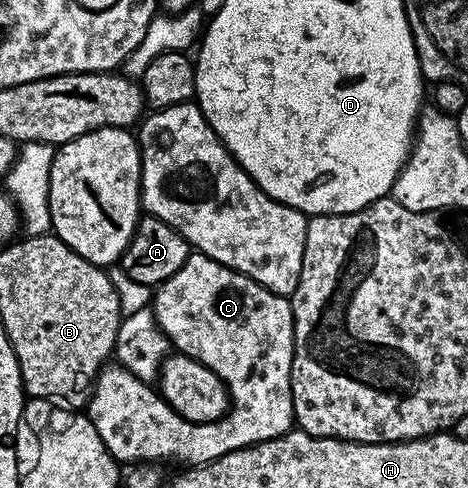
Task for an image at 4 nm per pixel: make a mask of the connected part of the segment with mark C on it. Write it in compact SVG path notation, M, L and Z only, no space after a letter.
M191 253L184 261L184 265L180 265L180 269L176 269L176 273L172 273L172 277L168 277L163 283L158 284L153 295L154 303L152 303L152 310L155 321L157 321L159 329L170 340L173 350L192 357L204 364L208 369L212 369L212 373L216 373L216 377L220 377L226 385L226 392L230 395L231 408L221 419L217 419L211 423L190 423L188 420L180 418L149 382L133 376L128 369L122 367L118 362L111 362L109 365L103 367L98 372L97 377L94 378L94 386L90 388L88 414L92 425L96 425L96 433L100 433L104 445L109 449L115 460L121 461L123 464L126 462L126 465L138 465L141 463L158 465L161 464L161 459L175 459L178 463L186 463L182 465L201 465L224 457L236 449L252 447L256 443L275 439L291 431L295 426L294 406L292 405L292 377L290 376L290 366L292 365L292 357L294 356L294 315L290 311L290 300L287 296L274 295L267 287L261 287L256 281L252 281L246 275L241 275L238 271L231 269L231 267L225 267L223 263L217 263L212 257L201 253Z

